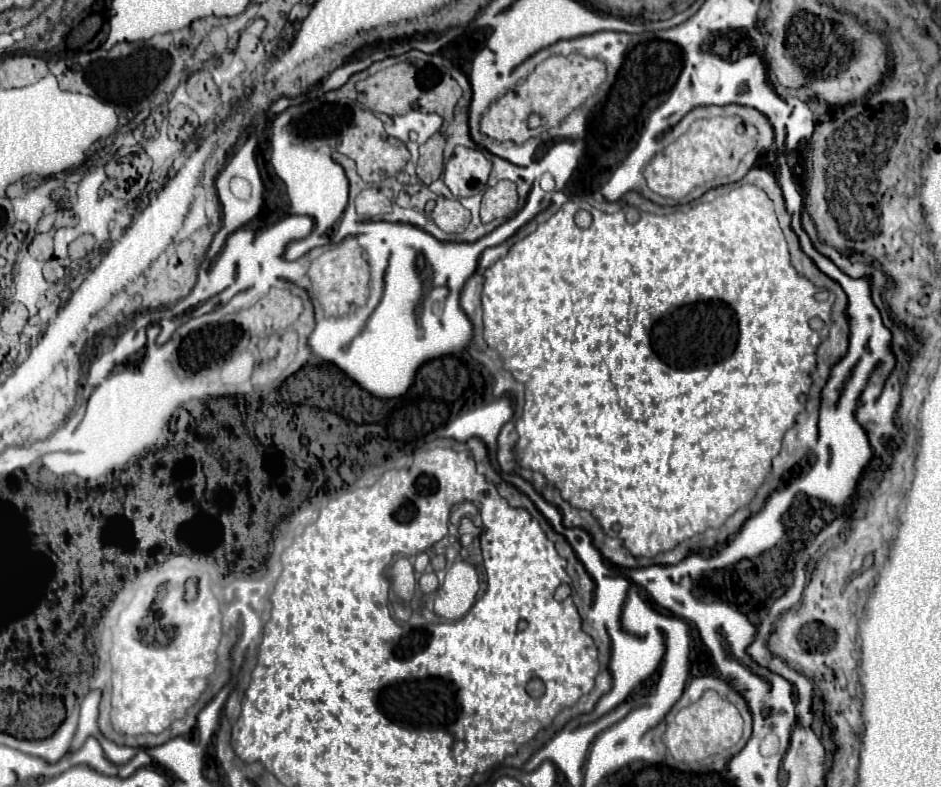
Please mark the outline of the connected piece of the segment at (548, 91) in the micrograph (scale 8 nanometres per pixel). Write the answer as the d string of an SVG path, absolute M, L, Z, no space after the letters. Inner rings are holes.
M553 55L539 63L535 71L525 79L525 83L517 85L515 89L507 91L497 103L491 105L489 113L483 115L481 119L481 131L497 141L515 141L523 143L541 131L547 131L549 127L559 125L571 111L581 107L607 77L607 67L599 59L589 59L583 55ZM531 113L537 113L547 119L547 125L529 129L527 119Z

